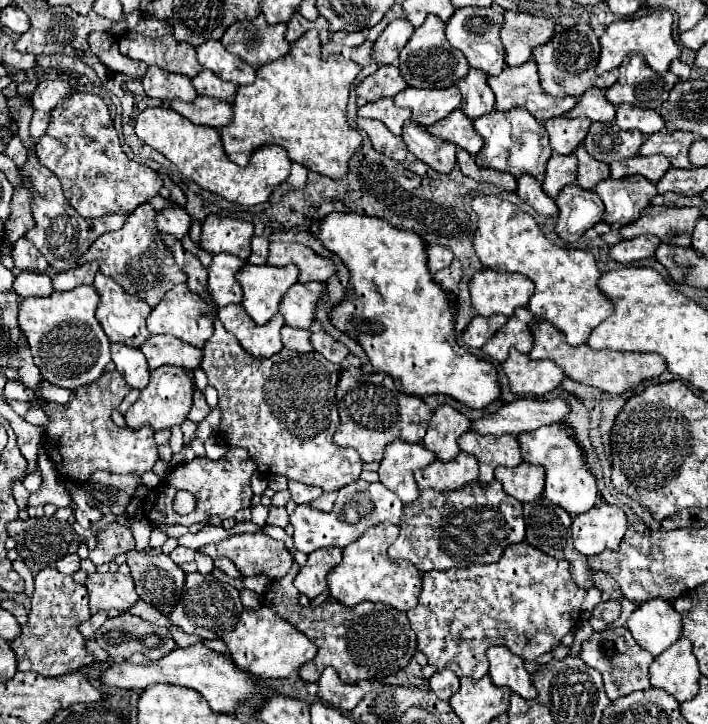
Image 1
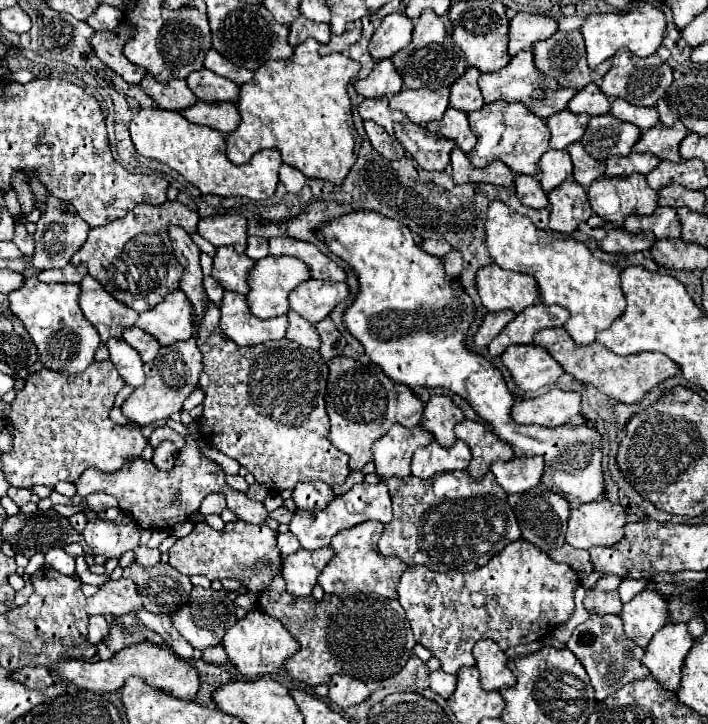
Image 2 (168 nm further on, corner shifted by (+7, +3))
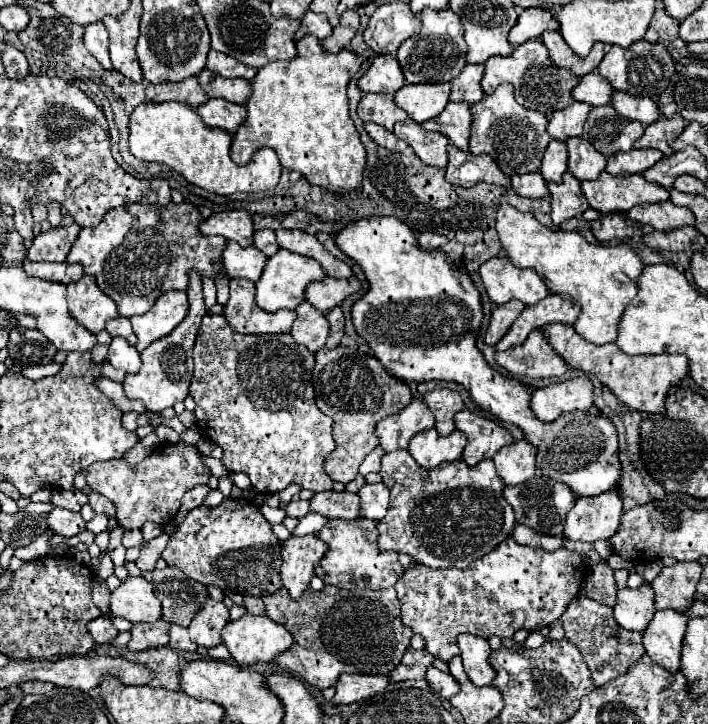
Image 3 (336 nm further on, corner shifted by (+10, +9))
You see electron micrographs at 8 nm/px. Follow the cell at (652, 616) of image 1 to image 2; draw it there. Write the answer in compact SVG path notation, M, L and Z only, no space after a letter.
M644 589L622 607L620 617L624 621L624 633L638 647L646 647L654 633L668 623L668 605L662 595Z

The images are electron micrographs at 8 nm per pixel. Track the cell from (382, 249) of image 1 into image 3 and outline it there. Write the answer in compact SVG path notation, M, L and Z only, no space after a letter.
M369 217L353 221L337 233L335 243L345 255L361 265L369 283L369 291L359 301L355 301L351 309L355 331L369 343L373 355L381 361L385 369L389 369L393 377L417 383L443 379L463 385L481 409L489 409L489 413L493 413L497 419L513 423L523 431L525 441L539 449L537 467L543 471L545 477L569 485L579 497L595 497L617 485L621 465L617 457L617 433L613 423L595 409L571 411L563 417L557 417L553 423L543 423L533 415L533 411L529 409L529 389L521 381L513 377L503 377L501 373L491 369L483 353L475 347L475 337L483 321L479 291L475 289L471 277L457 265L453 265L441 249L421 249L417 243L413 243L413 231L403 221L397 221L397 217Z

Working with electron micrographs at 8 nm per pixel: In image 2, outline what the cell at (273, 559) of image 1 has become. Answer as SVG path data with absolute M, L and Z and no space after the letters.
M240 519L226 523L222 531L216 531L206 521L200 521L194 525L190 535L174 543L170 549L170 565L188 577L204 575L210 581L224 577L236 579L248 589L248 593L256 595L266 591L268 583L280 575L282 559L276 547L276 535L278 533L268 525L252 525Z

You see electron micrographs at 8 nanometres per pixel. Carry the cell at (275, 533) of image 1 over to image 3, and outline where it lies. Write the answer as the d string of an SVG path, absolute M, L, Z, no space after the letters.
M285 587L275 591L273 595L263 597L265 613L287 627L291 631L295 643L283 651L275 661L279 667L297 673L303 681L317 689L325 689L335 685L341 673L367 673L367 675L389 675L401 661L405 649L409 647L409 639L413 631L401 623L401 609L395 595L395 587L389 589L361 589L361 591L347 591L339 587L327 587L323 591L307 591L301 599L293 601Z

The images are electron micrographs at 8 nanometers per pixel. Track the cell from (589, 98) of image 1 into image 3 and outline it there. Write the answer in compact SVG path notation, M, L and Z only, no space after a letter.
M595 73L583 75L579 79L579 83L577 83L577 87L571 91L571 97L575 101L587 103L591 107L599 107L599 105L611 103L611 95L613 95L611 85L605 79L601 79L599 75L595 75Z

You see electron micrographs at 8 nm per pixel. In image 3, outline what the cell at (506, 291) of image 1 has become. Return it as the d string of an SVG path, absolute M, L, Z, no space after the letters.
M493 257L485 261L479 275L489 299L499 305L511 299L533 305L549 295L549 289L533 269L519 269L507 257Z

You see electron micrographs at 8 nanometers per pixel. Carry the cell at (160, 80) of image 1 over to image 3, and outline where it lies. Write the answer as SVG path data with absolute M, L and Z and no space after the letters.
M187 77L185 81L179 83L147 83L147 99L153 103L163 103L163 101L179 101L187 103L191 107L199 107L205 101L209 101L209 95L201 89L197 83L197 77Z

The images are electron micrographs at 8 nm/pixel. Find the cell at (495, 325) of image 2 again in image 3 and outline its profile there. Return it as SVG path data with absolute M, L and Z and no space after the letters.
M509 301L509 303L497 305L491 313L491 321L489 321L489 327L485 333L485 343L495 345L509 331L509 327L519 317L523 307L525 307L525 303L521 303L521 301Z

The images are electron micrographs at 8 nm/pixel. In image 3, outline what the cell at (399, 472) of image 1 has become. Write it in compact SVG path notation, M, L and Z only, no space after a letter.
M413 397L407 409L381 419L377 423L375 435L379 437L383 451L391 453L397 449L407 449L411 437L427 429L433 429L433 413L429 413L423 397Z

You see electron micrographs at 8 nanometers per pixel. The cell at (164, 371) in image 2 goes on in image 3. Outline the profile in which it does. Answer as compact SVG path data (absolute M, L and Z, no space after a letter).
M189 271L189 287L185 293L189 297L189 313L185 315L185 319L167 337L157 339L147 349L143 349L141 371L135 375L127 375L123 381L125 395L131 401L141 401L151 413L161 413L163 409L173 407L177 401L183 401L189 393L189 383L193 377L193 345L201 319L203 315L207 315L207 307L203 301L203 283L197 271Z

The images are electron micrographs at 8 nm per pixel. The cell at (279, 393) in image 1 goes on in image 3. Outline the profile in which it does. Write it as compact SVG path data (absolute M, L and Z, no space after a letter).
M205 315L197 333L195 349L195 375L189 395L195 399L197 429L203 437L211 439L223 449L223 463L229 471L243 471L249 475L251 485L263 493L273 495L297 483L313 493L331 491L335 481L325 473L325 457L335 449L331 435L331 421L315 405L313 393L313 367L315 355L293 341L289 333L281 335L237 335L225 325L221 315Z

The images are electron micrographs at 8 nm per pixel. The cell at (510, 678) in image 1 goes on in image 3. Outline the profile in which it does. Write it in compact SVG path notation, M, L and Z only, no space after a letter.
M463 633L457 641L459 641L461 657L463 657L463 667L471 679L471 683L477 687L491 685L491 681L495 679L495 669L489 663L491 647L489 647L487 639L481 639L471 633Z

